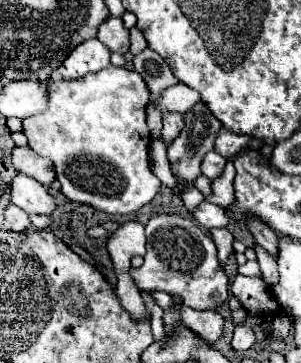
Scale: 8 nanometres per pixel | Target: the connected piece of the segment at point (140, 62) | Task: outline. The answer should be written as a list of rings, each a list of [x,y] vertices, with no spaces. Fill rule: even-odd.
[[[148,47],[142,53],[134,55],[132,63],[134,63],[134,69],[144,77],[148,89],[152,91],[152,101],[156,99],[156,95],[160,95],[160,91],[178,83],[178,79],[172,75],[164,59],[158,57],[158,53]]]

